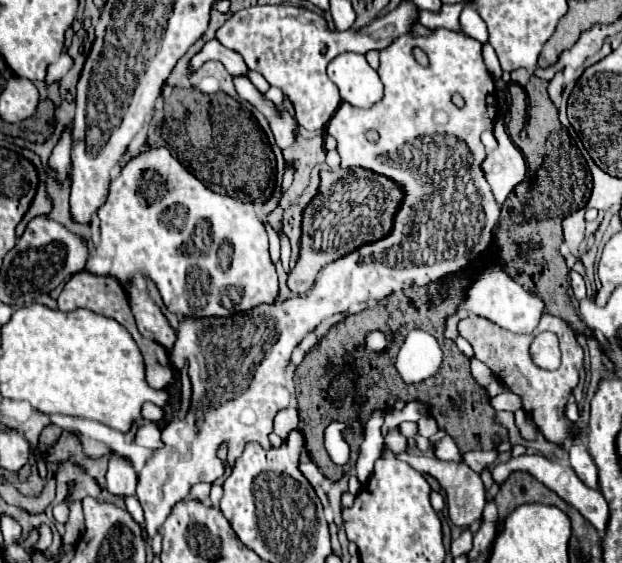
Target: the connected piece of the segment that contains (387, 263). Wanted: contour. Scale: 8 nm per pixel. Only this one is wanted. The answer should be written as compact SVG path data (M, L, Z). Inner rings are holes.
M434 30L432 36L406 36L398 38L390 50L382 50L380 54L380 70L378 70L384 96L380 102L372 104L368 110L356 110L348 102L342 102L336 110L334 118L328 122L326 132L338 140L338 152L342 156L342 168L362 166L366 170L374 170L378 174L386 174L396 184L406 190L404 204L394 220L392 232L382 238L382 242L374 242L374 246L362 246L362 250L354 250L346 258L338 262L330 262L318 274L314 288L308 296L294 296L288 300L276 300L272 304L260 304L246 312L236 312L230 318L182 318L176 330L174 350L196 350L188 360L188 374L192 380L192 408L182 422L170 422L162 430L164 448L156 450L154 456L146 462L138 480L138 500L144 508L146 530L150 536L158 532L164 520L170 516L172 506L184 500L190 492L190 486L198 482L212 484L224 474L224 462L218 458L220 444L228 446L226 462L234 466L236 458L244 452L248 442L258 442L262 448L270 448L268 434L272 432L274 416L288 408L292 400L292 380L288 376L288 366L292 362L292 352L302 342L302 338L314 330L322 320L344 314L352 304L366 306L374 300L384 300L396 290L404 290L408 286L426 286L426 282L434 282L444 278L446 274L460 272L472 260L476 260L484 250L492 248L492 230L498 226L500 208L494 202L492 190L480 170L484 154L484 146L480 142L480 134L486 128L494 126L496 120L496 88L490 72L482 60L482 46L478 40L456 34L452 30ZM414 46L420 46L428 54L428 66L420 66L414 60ZM452 94L462 94L466 106L456 108L452 104ZM368 130L376 130L380 140L370 144L366 140Z

